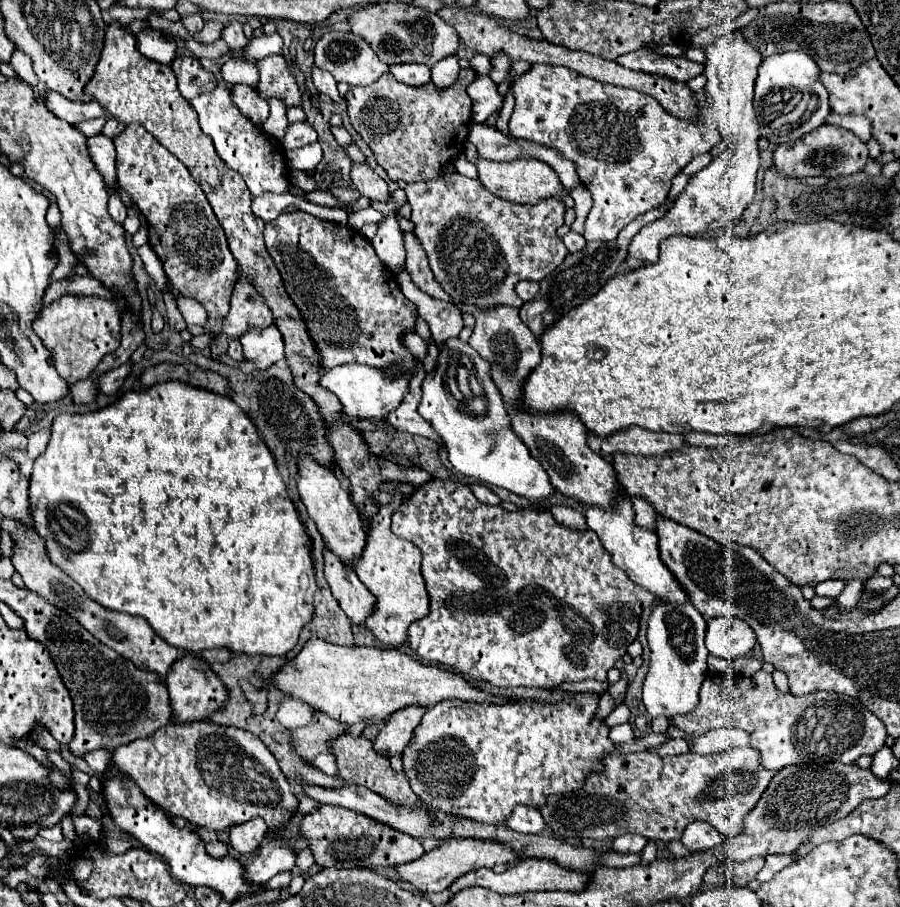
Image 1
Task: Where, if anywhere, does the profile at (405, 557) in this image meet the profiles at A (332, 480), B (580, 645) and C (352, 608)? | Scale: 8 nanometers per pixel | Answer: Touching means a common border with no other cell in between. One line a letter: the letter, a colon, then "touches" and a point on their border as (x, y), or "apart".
A: touches (364, 546)
B: touches (420, 570)
C: touches (368, 590)

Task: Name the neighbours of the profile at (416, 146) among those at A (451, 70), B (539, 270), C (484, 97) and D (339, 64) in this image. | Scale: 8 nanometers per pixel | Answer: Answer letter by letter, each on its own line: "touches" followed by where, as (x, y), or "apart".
A: touches (449, 84)
B: touches (426, 180)
C: touches (470, 98)
D: touches (368, 84)

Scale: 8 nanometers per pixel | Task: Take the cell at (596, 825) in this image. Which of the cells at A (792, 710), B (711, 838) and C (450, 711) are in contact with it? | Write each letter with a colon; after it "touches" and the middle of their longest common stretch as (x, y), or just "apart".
A: touches (760, 759)
B: touches (709, 825)
C: touches (582, 785)

